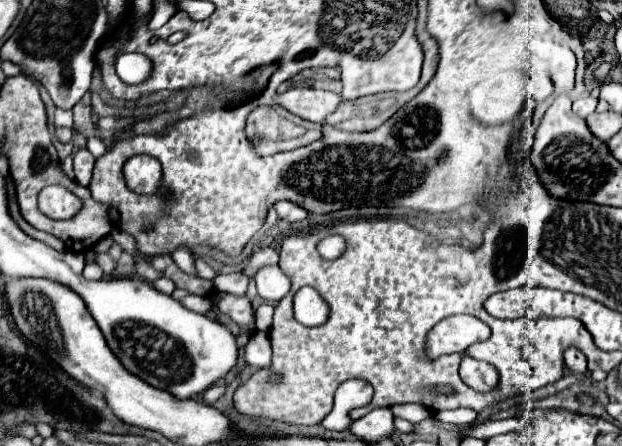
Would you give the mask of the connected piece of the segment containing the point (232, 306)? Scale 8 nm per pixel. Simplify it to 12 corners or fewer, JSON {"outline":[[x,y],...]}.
{"outline":[[226,294],[218,310],[242,326],[256,334],[254,310],[246,296]]}

